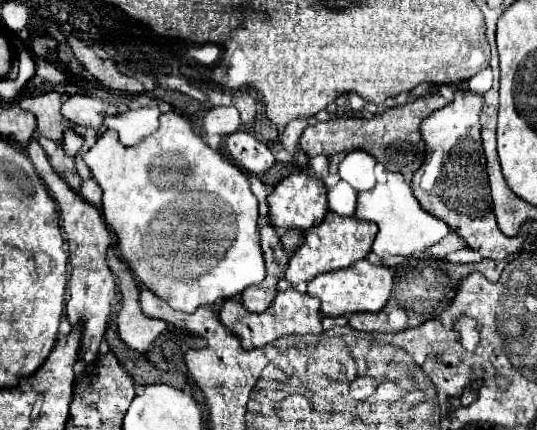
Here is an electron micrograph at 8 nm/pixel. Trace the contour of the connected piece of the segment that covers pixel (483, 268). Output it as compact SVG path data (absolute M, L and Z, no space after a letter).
M482 260L482 262L480 262L480 272L482 272L484 276L488 276L488 280L492 280L492 282L496 282L496 280L500 278L498 266L496 266L492 260Z

